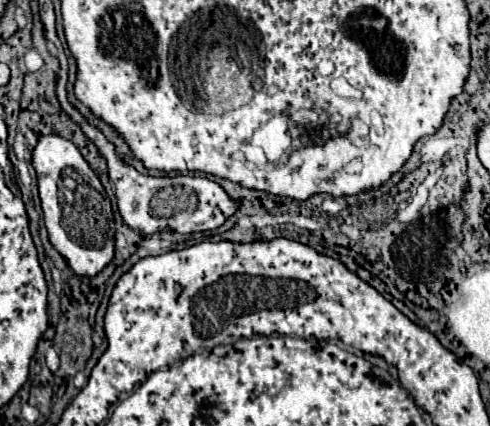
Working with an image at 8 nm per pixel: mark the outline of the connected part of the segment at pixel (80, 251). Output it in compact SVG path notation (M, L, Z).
M42 135L42 137L38 139L38 143L36 143L34 151L32 151L32 165L34 165L36 173L40 173L40 177L38 177L38 195L40 195L40 203L42 203L42 211L44 211L44 223L46 223L46 229L48 229L48 235L50 235L50 243L60 251L60 255L68 261L68 265L74 269L76 275L88 275L88 277L92 277L92 275L100 273L100 271L114 259L114 239L112 239L112 237L114 237L114 227L112 227L112 219L114 219L114 217L112 217L110 199L108 199L108 195L106 195L106 191L104 191L100 179L98 179L96 173L90 169L90 165L86 163L86 159L80 155L78 147L76 147L72 141L68 141L68 139L60 137L60 135Z

